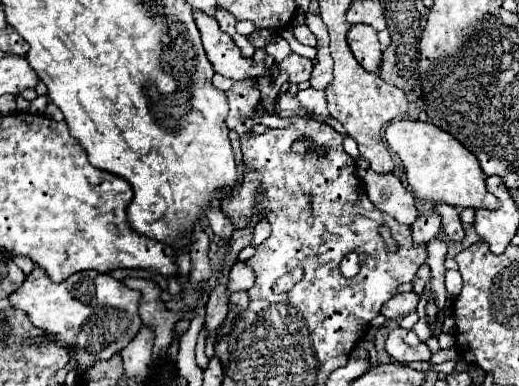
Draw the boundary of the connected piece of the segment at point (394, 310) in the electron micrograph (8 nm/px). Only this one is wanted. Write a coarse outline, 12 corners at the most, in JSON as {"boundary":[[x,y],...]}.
{"boundary":[[398,293],[382,305],[386,319],[416,311],[418,295]]}

